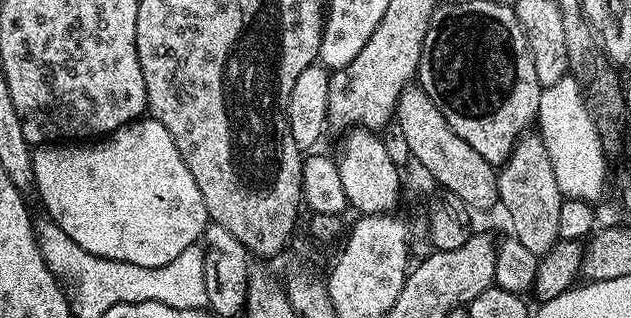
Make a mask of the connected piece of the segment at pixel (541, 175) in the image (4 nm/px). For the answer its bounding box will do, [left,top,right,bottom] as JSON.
[497,133,563,256]

